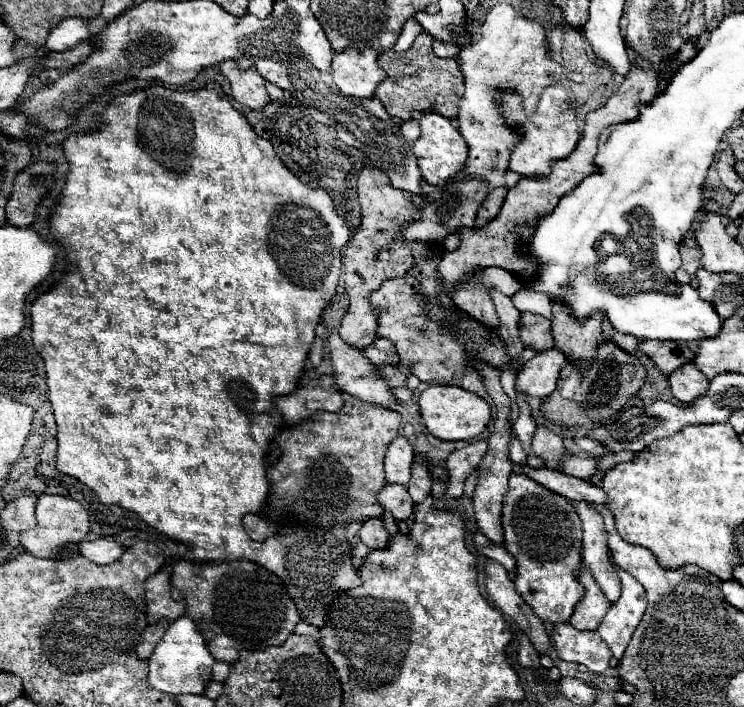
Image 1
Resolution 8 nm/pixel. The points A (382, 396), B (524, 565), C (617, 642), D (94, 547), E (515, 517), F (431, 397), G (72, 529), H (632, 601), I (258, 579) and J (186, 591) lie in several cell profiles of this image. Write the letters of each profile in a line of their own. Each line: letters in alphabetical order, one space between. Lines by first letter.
A
B E
C H
D
F
G
I J

